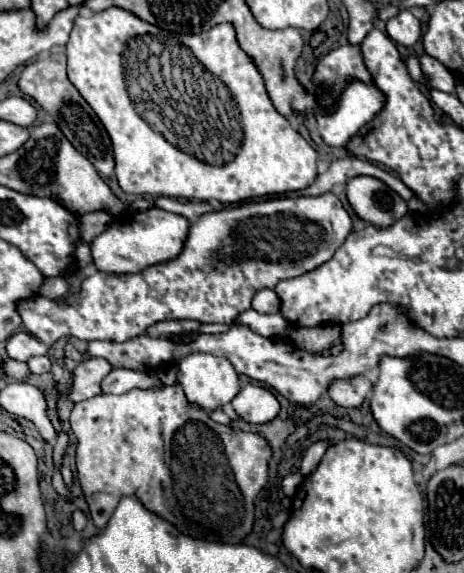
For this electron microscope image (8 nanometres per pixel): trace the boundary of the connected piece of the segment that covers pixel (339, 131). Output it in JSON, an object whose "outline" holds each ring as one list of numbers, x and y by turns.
{"outline":[[360,81,348,83,346,91,340,95,334,111,316,111,318,131,330,147,344,147,348,139,382,109,384,95,374,83,366,85]]}

